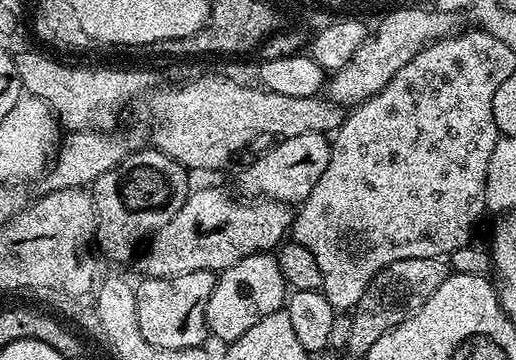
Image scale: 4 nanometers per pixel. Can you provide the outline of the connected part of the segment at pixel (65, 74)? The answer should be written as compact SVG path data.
M25 52L16 57L17 73L22 89L28 95L39 98L57 117L58 125L69 130L96 130L109 132L117 120L117 115L132 102L136 96L144 97L150 91L149 76L137 68L72 68L69 64L60 64L41 52Z

